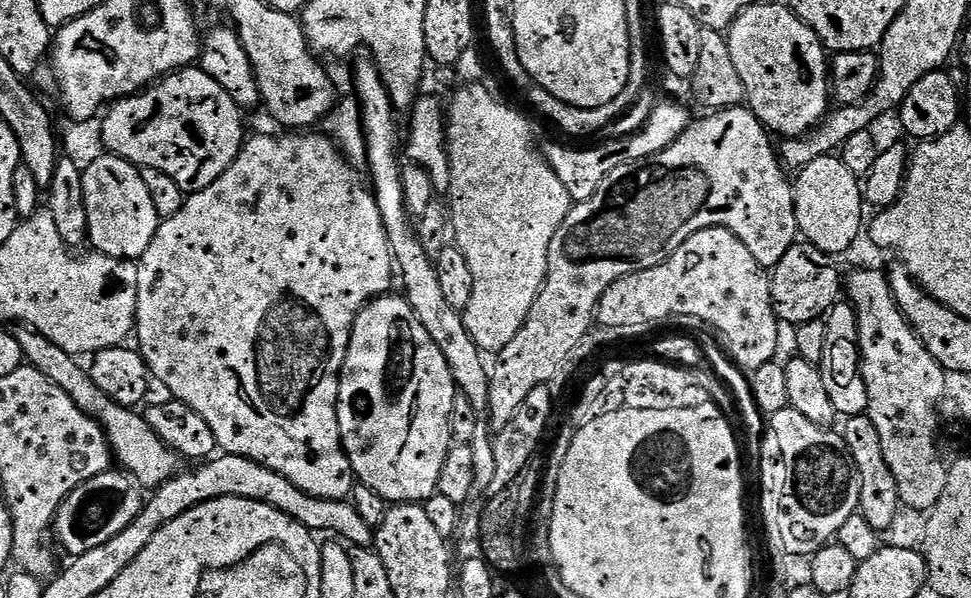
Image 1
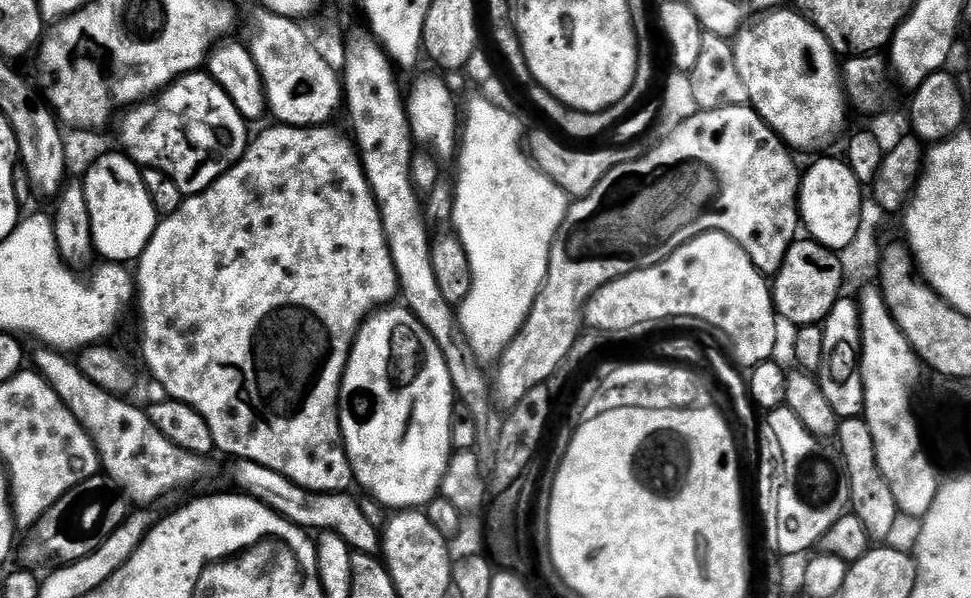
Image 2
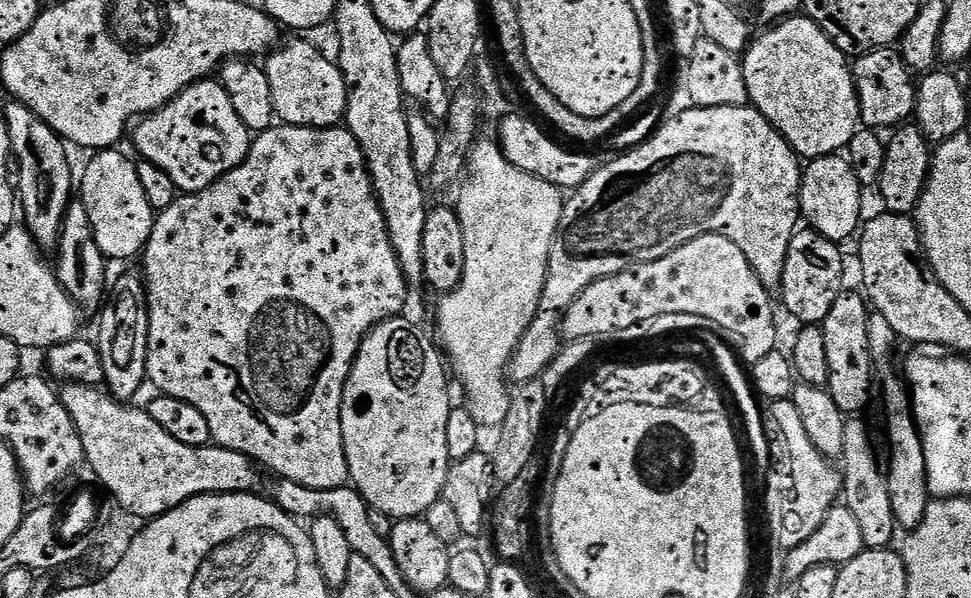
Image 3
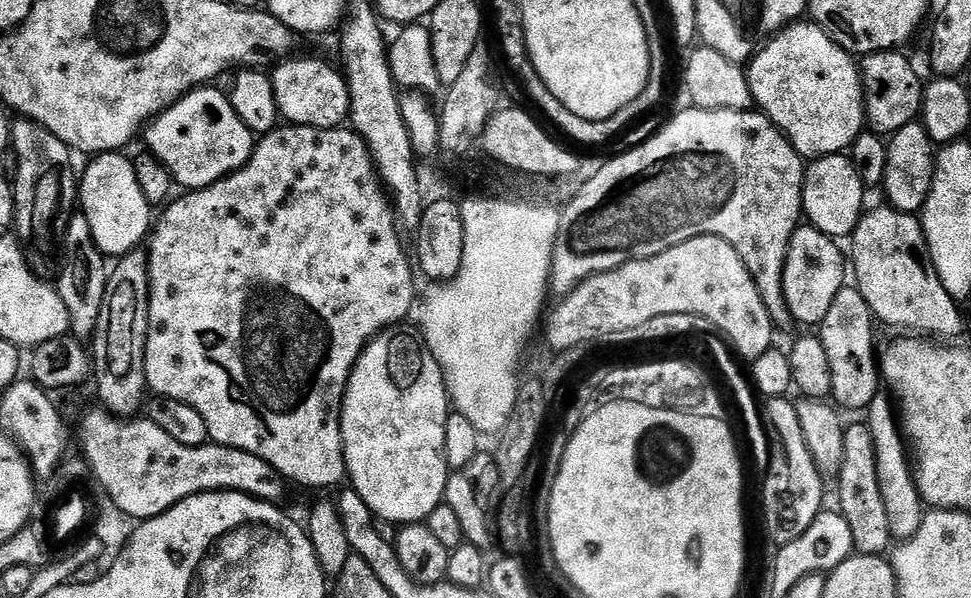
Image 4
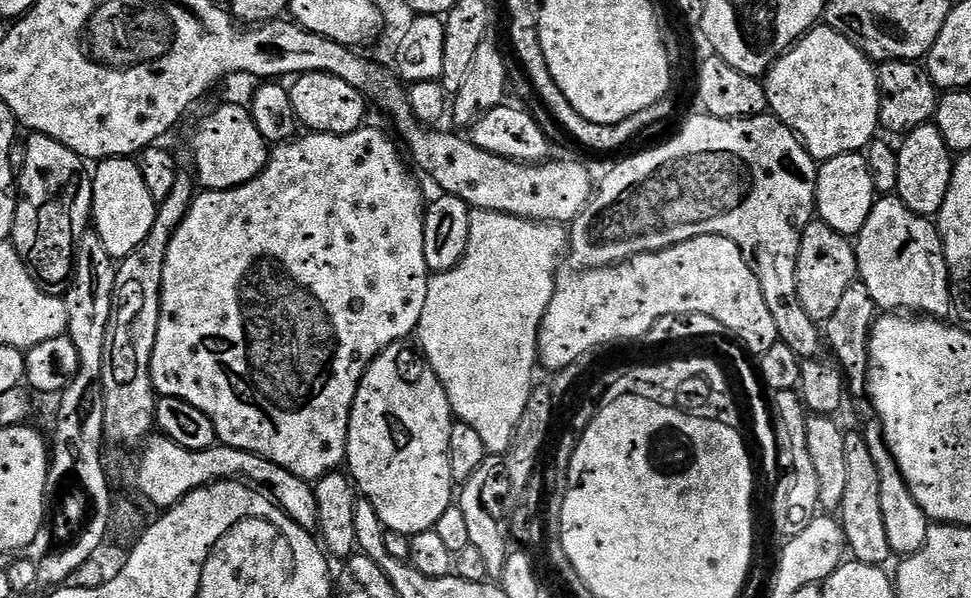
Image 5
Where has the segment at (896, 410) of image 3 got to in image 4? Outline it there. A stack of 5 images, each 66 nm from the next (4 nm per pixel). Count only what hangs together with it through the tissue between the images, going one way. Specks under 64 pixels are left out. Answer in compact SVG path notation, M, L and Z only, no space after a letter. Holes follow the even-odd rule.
M876 416L870 420L870 427L878 466L878 487L882 489L882 502L886 505L890 530L897 541L903 542L914 538L914 534L918 534L918 526L922 526L924 521L926 505L916 485L914 468L910 463L910 452L906 447L905 437L897 421L893 417L892 420L888 416ZM904 444L906 449L904 449Z

